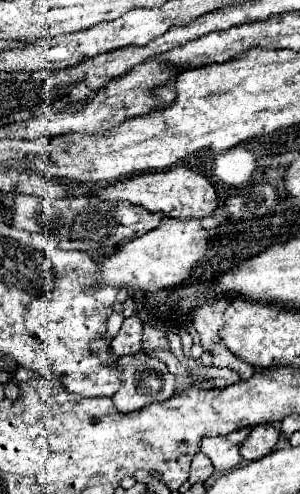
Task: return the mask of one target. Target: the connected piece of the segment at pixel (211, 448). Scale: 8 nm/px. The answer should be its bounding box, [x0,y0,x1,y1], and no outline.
[200,436,242,472]

